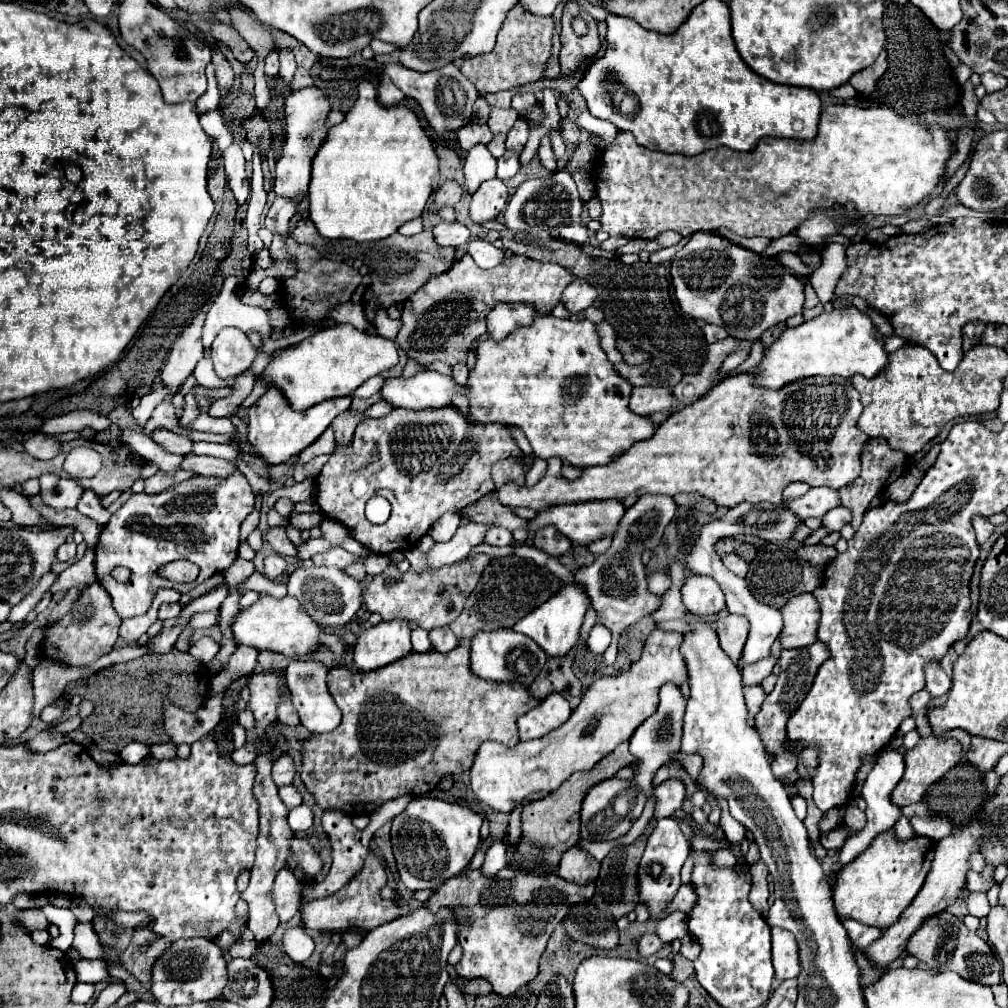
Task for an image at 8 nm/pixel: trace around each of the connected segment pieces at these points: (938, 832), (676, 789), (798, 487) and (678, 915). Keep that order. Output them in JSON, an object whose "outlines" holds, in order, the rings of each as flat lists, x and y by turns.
{"outlines":[[[942,815,926,817,926,819,912,817,910,825,912,825,916,835,926,835,926,837,930,837,934,841,940,841,942,837,946,837,952,831,952,823,946,821,946,817,942,817]],[[670,779,670,781,664,781,662,785,658,785,654,789,654,795,656,795,656,813,654,813,654,817,656,819,672,817,674,811,678,811,682,807,684,793,686,793,686,789,678,779]],[[792,483,786,491,783,492,783,502,790,501,790,499,796,499,800,495,804,495,810,487,806,483]],[[674,911,670,915,666,915,664,919,658,921,656,927,656,935,662,941,676,941,676,939,684,939,688,935,688,925,686,925,686,915,682,911]]]}

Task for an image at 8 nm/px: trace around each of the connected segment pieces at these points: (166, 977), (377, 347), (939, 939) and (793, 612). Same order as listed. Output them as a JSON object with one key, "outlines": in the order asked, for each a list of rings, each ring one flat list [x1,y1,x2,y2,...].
{"outlines":[[[204,937,196,939,178,939,170,949,154,963,152,973,152,993,154,997,168,1007,192,1005,198,1001,212,1001,222,997,222,989,228,981,226,961,222,949]],[[332,325,288,349,282,349,272,357,258,379,276,387,288,399,292,409,304,411,320,401,352,395,364,381,394,367,396,363,398,351,394,341,374,333,362,333,352,325]],[[942,911,940,915,930,917,908,941,910,955,918,961,930,965,934,971,956,971,960,977,980,983,980,985,998,985,1002,983,1002,963,994,957,990,945,972,933,958,917]],[[810,593,792,597,786,607,782,607,782,617,782,649,798,649,818,641,816,623,820,621,820,609]]]}

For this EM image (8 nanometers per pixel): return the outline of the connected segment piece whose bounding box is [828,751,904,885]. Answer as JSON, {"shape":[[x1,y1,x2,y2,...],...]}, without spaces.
{"shape":[[882,751,880,757,878,757,878,761,876,761,876,765,874,765,872,771,868,773,868,777,866,777,866,781,864,781,864,787,862,787,862,797,864,797,864,801,866,801,866,805,868,805,868,807,866,807,868,823,866,823,866,827,864,827,862,831,850,835,850,837,846,839,846,843,842,845,840,855,838,855,838,861,834,863,832,873,830,873,830,877,828,877,830,885,834,883,836,873,842,871,844,865,848,865,852,859,856,859,856,855,860,855,860,851,864,851,864,849,872,843,872,839,876,839,876,835,880,835,880,833,888,831,890,827,894,827,896,819,900,817,900,809,898,809,896,805,892,805,890,793,892,793,892,789,898,785,898,781,902,779,902,775,904,775,904,757,902,757,900,753,896,753,896,751]]}

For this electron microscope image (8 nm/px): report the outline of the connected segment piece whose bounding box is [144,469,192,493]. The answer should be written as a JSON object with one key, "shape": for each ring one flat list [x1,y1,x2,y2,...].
{"shape":[[180,469,178,471,158,471,156,475,152,475,144,481,144,485,146,485,144,491,146,493,160,493,160,491,164,491,164,489,168,489,180,481,190,479,190,477,192,477,192,473,180,471]]}

